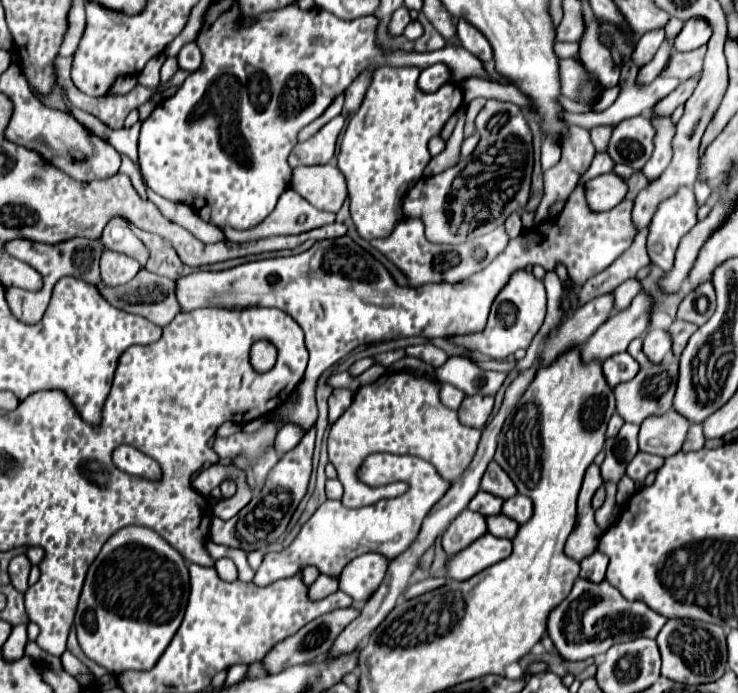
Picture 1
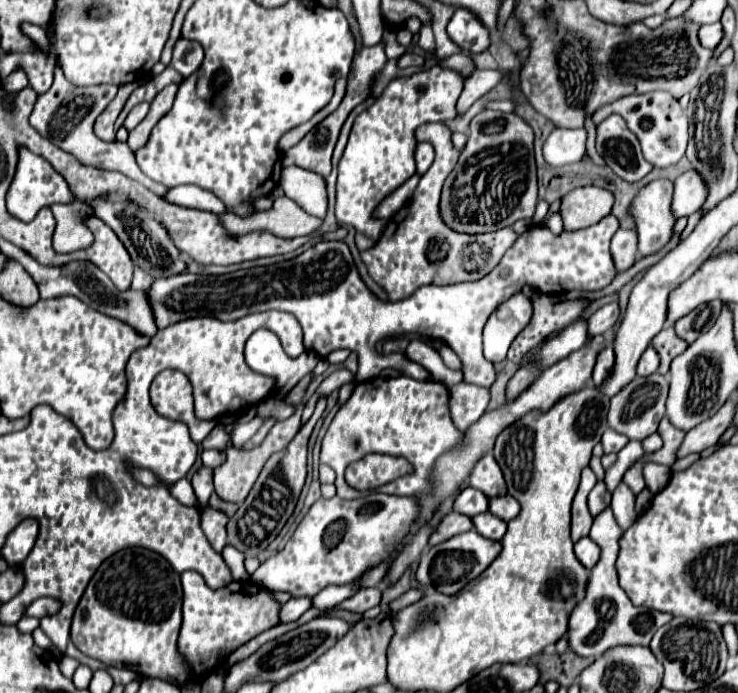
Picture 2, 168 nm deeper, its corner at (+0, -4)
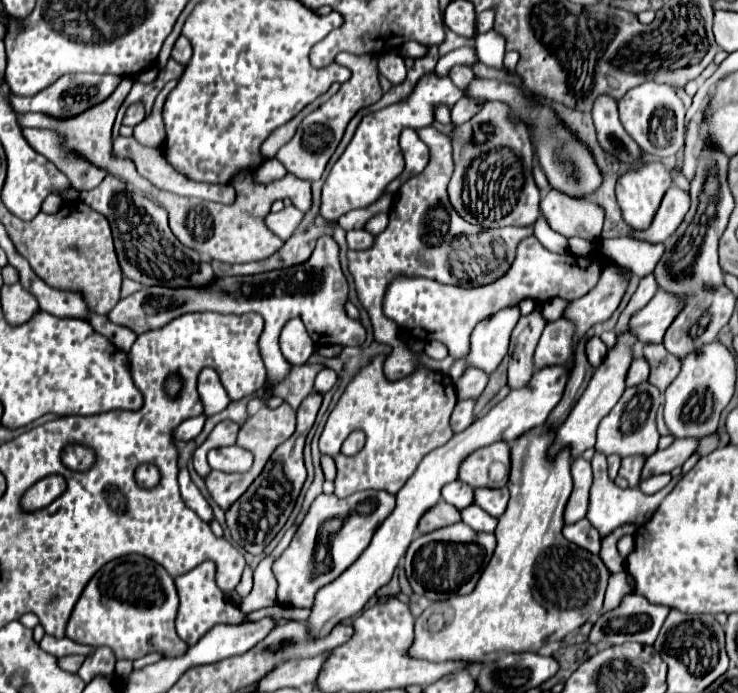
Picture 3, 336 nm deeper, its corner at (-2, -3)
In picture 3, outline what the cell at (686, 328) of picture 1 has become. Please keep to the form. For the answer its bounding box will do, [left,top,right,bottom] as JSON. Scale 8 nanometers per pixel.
[643,344,681,392]

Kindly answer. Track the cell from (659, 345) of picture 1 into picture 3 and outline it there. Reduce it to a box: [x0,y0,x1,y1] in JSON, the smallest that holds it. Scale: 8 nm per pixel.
[625,356,649,386]

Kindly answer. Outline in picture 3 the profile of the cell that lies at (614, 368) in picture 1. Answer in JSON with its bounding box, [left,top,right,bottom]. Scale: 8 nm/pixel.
[585,336,607,368]

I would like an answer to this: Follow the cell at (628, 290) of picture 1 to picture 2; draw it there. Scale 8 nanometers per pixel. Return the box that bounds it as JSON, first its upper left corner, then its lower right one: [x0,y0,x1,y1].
[589,303,619,335]

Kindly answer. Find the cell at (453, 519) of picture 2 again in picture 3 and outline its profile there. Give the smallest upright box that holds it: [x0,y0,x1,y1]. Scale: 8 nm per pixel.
[417,500,461,534]

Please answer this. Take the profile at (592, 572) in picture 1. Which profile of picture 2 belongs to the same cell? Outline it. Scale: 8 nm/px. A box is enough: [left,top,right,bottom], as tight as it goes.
[575,537,599,569]

